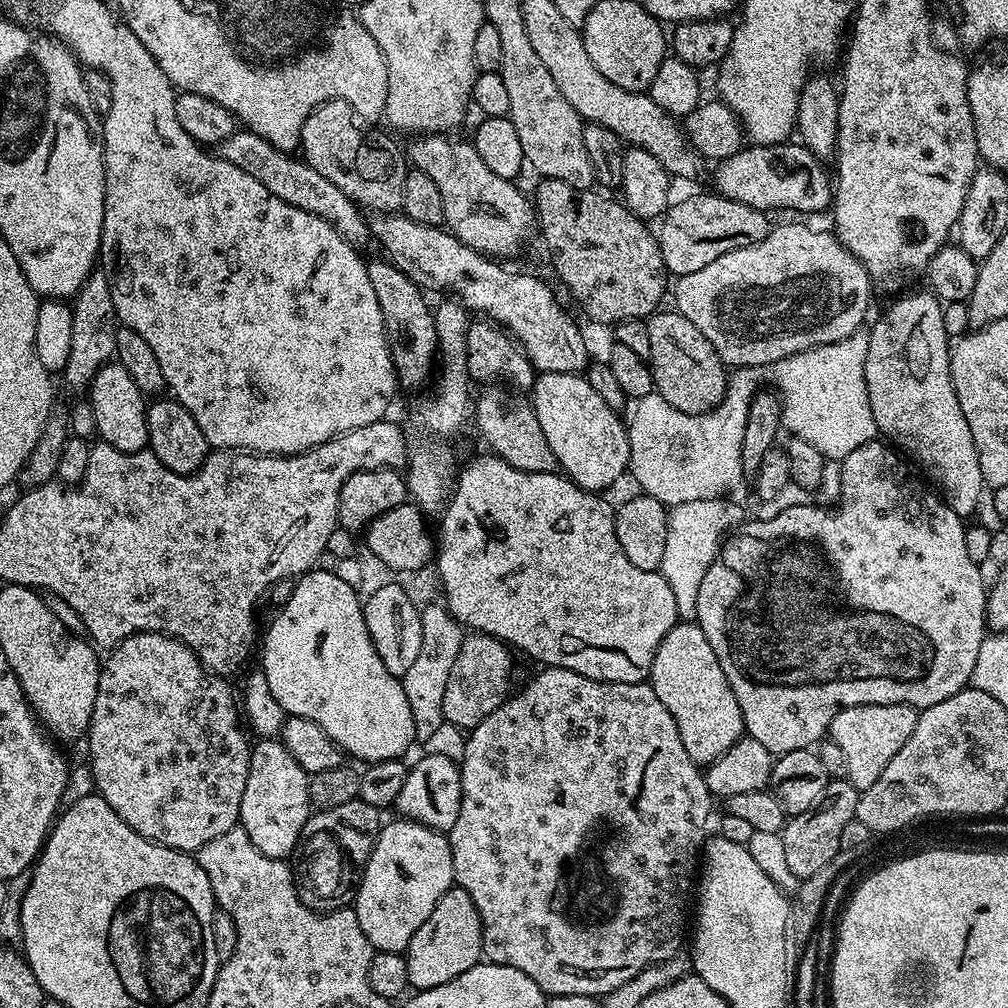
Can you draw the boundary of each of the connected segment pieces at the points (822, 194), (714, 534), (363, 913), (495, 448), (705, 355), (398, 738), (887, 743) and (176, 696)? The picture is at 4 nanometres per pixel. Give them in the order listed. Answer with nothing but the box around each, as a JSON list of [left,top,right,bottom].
[[715,142,834,214],[658,498,745,621],[354,818,453,953],[474,386,557,471],[646,310,730,416],[262,571,416,764],[828,704,917,792],[86,632,252,854]]

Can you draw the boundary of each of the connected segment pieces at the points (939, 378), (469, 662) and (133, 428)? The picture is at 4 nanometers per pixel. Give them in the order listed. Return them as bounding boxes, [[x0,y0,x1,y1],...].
[[866,291,986,518],[442,632,513,730],[90,362,148,452]]

